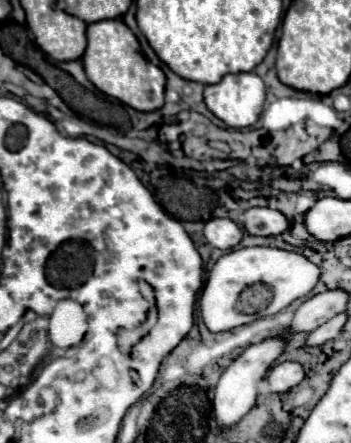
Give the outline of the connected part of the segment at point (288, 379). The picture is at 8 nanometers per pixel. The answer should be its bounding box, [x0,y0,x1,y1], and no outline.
[268,362,304,394]

